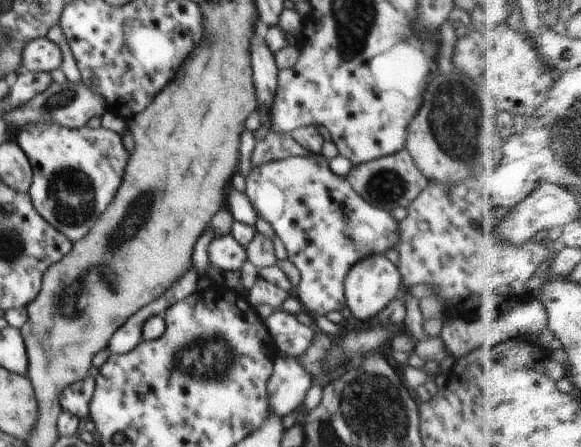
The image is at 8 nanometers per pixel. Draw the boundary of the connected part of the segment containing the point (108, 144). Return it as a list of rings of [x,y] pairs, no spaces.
[[[44,121],[26,125],[16,136],[33,172],[27,193],[38,214],[70,242],[83,239],[120,188],[129,161],[121,135],[104,127],[67,129]]]

